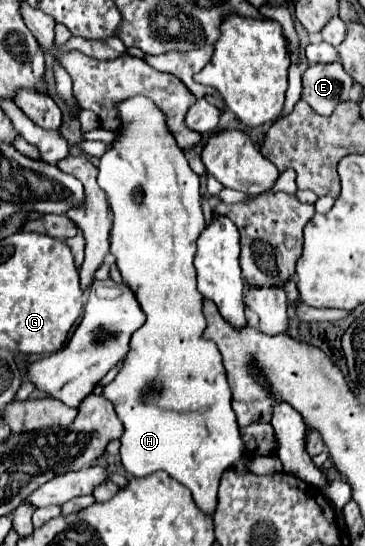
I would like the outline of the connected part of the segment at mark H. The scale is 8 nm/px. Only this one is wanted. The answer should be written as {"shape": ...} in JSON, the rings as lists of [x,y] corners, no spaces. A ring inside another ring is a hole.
{"shape":[[[136,95],[136,99],[120,103],[118,111],[124,123],[116,131],[118,137],[112,143],[112,149],[100,159],[98,185],[106,193],[114,213],[110,253],[116,257],[116,267],[124,283],[134,291],[146,321],[134,331],[122,369],[112,382],[103,387],[102,395],[113,403],[116,415],[124,425],[124,433],[120,437],[120,459],[124,469],[134,477],[166,471],[172,479],[190,489],[194,503],[204,509],[204,513],[214,513],[220,475],[228,467],[242,461],[248,469],[256,469],[256,473],[274,475],[282,471],[282,463],[276,455],[250,459],[244,453],[244,441],[230,407],[230,387],[226,383],[220,351],[214,341],[202,337],[206,329],[202,313],[204,295],[196,289],[194,255],[196,239],[204,231],[206,223],[200,207],[198,175],[188,167],[184,151],[176,145],[172,135],[168,135],[164,115],[160,115],[148,99]]]}

